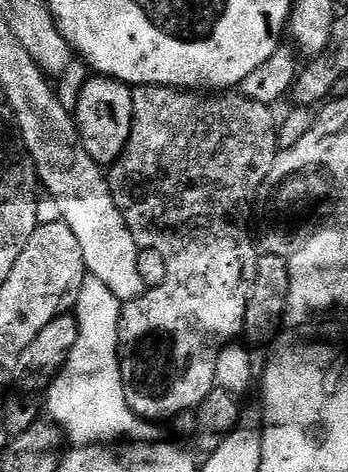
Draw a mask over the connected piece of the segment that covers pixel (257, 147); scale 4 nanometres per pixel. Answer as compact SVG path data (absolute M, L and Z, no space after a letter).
M140 85L133 90L132 99L132 131L126 144L126 150L114 162L108 173L110 190L114 196L120 215L124 215L124 223L134 236L135 243L141 248L160 251L168 263L168 275L164 283L155 289L146 289L135 301L123 304L118 328L118 356L122 358L122 382L126 384L126 402L130 410L150 423L159 423L169 415L188 413L197 410L198 406L208 399L208 395L218 385L216 363L220 359L220 351L227 345L237 342L246 328L246 312L252 287L256 283L256 269L260 256L259 246L252 236L252 214L256 209L258 192L268 179L268 171L272 171L272 163L280 152L278 143L279 122L275 119L275 110L264 103L256 103L241 95L203 95L198 91L187 91L168 85Z

